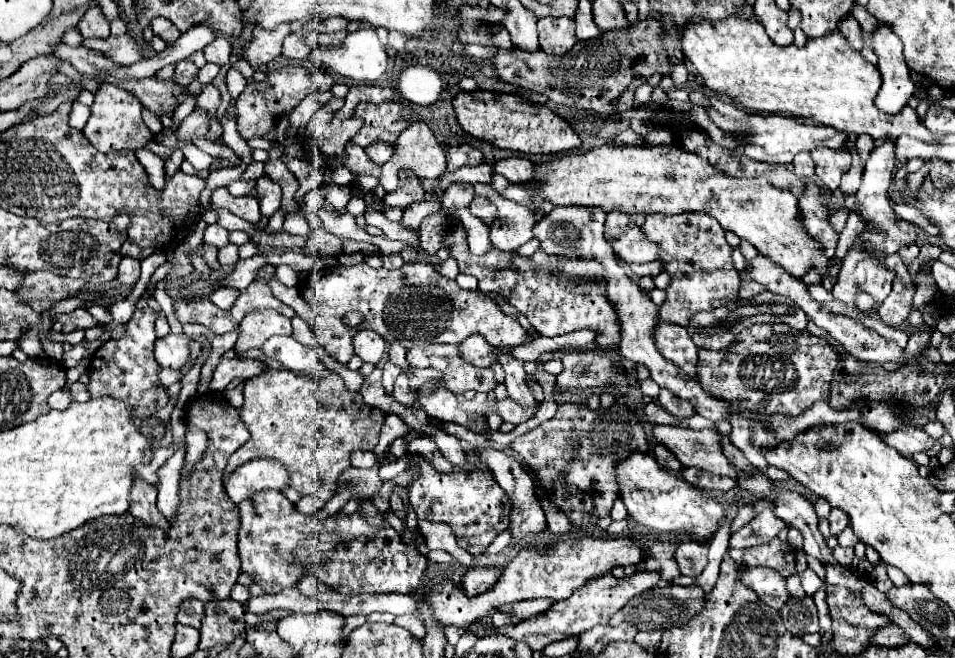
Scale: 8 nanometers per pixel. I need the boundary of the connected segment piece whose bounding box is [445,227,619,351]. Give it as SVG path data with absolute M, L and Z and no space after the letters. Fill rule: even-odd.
M449 229L445 233L445 245L451 247L451 257L457 259L461 273L473 275L479 281L479 289L483 293L507 299L543 337L565 335L583 327L591 327L597 331L597 347L601 351L615 351L619 343L617 315L613 311L613 305L605 299L605 289L599 283L601 267L597 267L597 263L557 259L543 255L543 251L537 251L531 261L525 261L517 253L505 253L495 247L489 253L477 257L469 251L465 237L459 237L459 231L463 229ZM579 275L597 277L597 281Z

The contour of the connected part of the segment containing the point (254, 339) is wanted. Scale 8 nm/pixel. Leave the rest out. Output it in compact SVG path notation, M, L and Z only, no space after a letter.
M253 311L239 325L239 339L235 351L239 357L251 349L261 349L263 343L273 335L291 335L291 321L277 311Z

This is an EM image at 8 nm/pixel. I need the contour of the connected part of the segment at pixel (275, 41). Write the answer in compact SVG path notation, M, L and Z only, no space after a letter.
M287 23L273 31L255 25L253 39L245 45L241 57L245 57L253 65L265 65L281 55L281 43L287 35L291 35L291 27L287 27Z

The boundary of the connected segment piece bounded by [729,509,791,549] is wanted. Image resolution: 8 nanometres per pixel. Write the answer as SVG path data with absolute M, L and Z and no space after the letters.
M765 509L761 515L757 515L751 523L747 523L743 529L739 529L731 541L729 547L737 547L737 549L749 549L755 545L765 545L769 541L773 541L783 529L789 529L791 525L785 523L783 519L779 519L777 515L773 515L771 509Z

